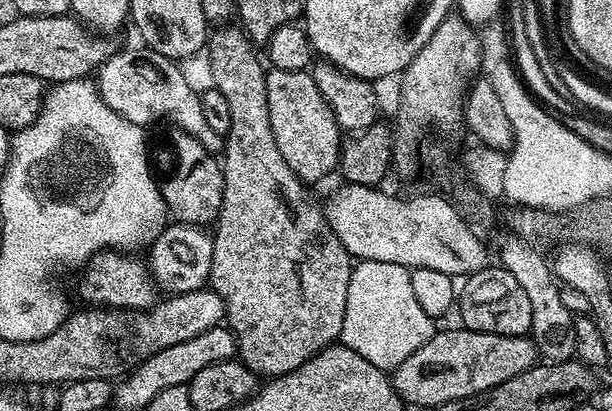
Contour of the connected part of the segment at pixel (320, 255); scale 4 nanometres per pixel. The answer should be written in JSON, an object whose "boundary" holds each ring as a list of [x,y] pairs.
{"boundary":[[[226,24],[221,28],[215,29],[218,30],[209,35],[208,38],[208,54],[210,50],[210,74],[214,77],[214,82],[212,82],[213,89],[219,90],[222,95],[228,99],[228,108],[232,111],[232,124],[228,128],[228,132],[224,136],[224,150],[226,146],[226,155],[221,155],[220,161],[222,163],[222,175],[224,176],[224,192],[222,193],[222,207],[218,213],[218,221],[212,230],[212,237],[214,239],[214,247],[212,248],[212,272],[210,273],[209,285],[212,289],[215,290],[217,294],[224,300],[226,305],[226,316],[225,321],[228,323],[229,329],[233,330],[234,336],[236,339],[236,354],[237,357],[241,360],[249,370],[253,370],[255,374],[259,376],[269,376],[270,378],[279,378],[282,374],[287,374],[292,372],[296,368],[300,368],[300,364],[304,364],[312,356],[316,356],[325,346],[335,345],[339,341],[340,335],[342,333],[342,325],[344,324],[344,308],[348,304],[348,280],[350,279],[350,272],[352,269],[352,259],[350,253],[344,248],[344,244],[340,244],[340,240],[336,236],[336,232],[332,230],[326,219],[323,207],[320,205],[320,202],[317,202],[312,195],[309,194],[307,183],[303,182],[302,179],[296,176],[296,172],[292,172],[292,168],[288,166],[288,160],[284,160],[284,156],[280,156],[280,148],[276,148],[276,136],[272,136],[272,120],[268,116],[268,88],[266,87],[266,71],[267,67],[264,65],[263,59],[260,57],[258,59],[258,54],[256,51],[255,43],[251,42],[246,36],[245,30],[239,28],[234,24]]]}

